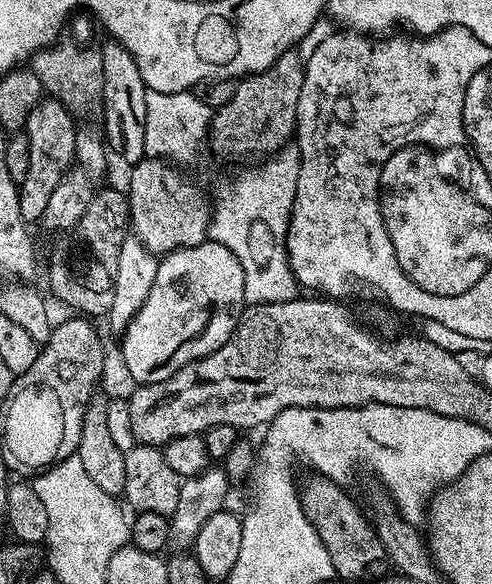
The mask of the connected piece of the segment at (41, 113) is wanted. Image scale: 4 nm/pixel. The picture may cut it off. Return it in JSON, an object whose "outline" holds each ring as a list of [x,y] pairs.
{"outline":[[[44,97],[29,113],[25,134],[29,137],[29,173],[25,173],[25,181],[18,184],[21,201],[21,217],[29,225],[38,224],[45,213],[45,205],[49,205],[49,197],[53,197],[53,189],[57,189],[57,181],[75,163],[76,120],[70,111],[65,109],[56,99]]]}

